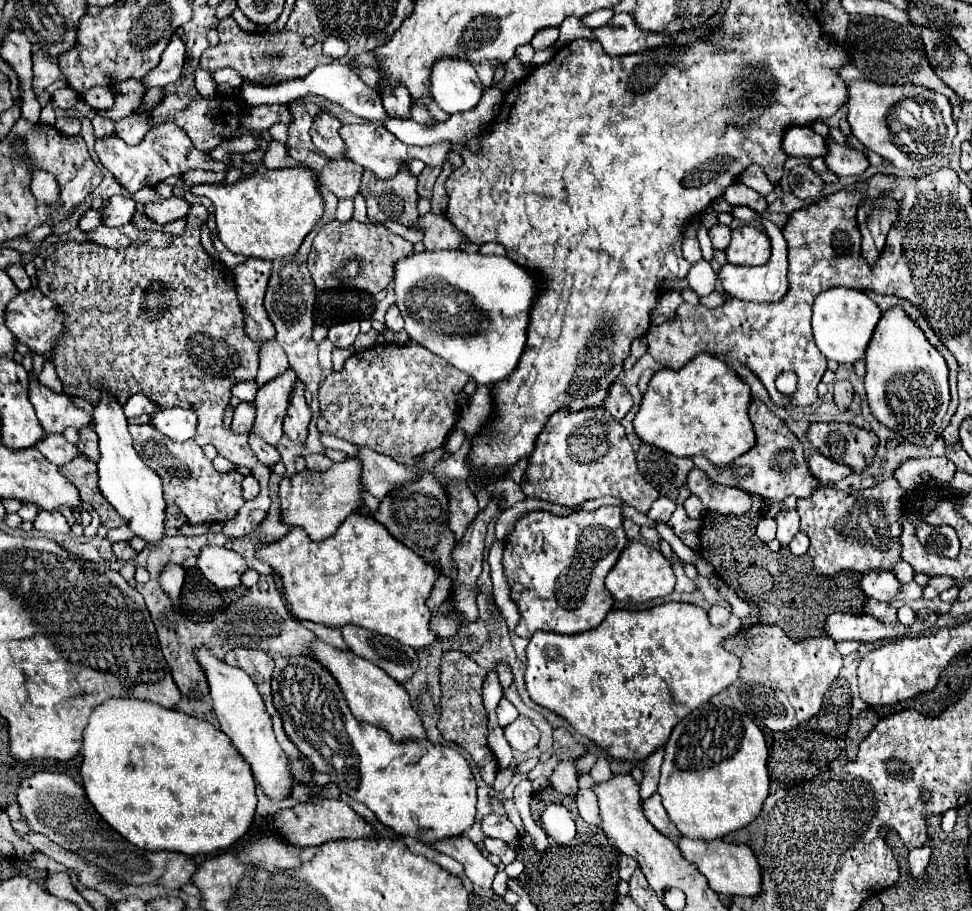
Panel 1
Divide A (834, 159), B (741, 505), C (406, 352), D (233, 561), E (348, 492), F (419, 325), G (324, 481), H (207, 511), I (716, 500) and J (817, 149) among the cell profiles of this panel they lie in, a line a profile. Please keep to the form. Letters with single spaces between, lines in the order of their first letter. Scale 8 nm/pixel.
A
B I
C
D
E G
F
H
J

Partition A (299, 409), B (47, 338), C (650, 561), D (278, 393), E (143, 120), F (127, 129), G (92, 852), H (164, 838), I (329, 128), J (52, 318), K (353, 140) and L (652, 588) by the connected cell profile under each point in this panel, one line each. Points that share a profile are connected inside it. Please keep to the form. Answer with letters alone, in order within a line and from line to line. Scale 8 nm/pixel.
A
B J
C L
D
E F
G
H
I
K

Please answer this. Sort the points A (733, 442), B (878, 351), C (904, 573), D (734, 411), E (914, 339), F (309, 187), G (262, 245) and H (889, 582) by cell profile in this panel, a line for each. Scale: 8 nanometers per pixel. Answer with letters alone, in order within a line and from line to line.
A D
B E
C
F G
H

